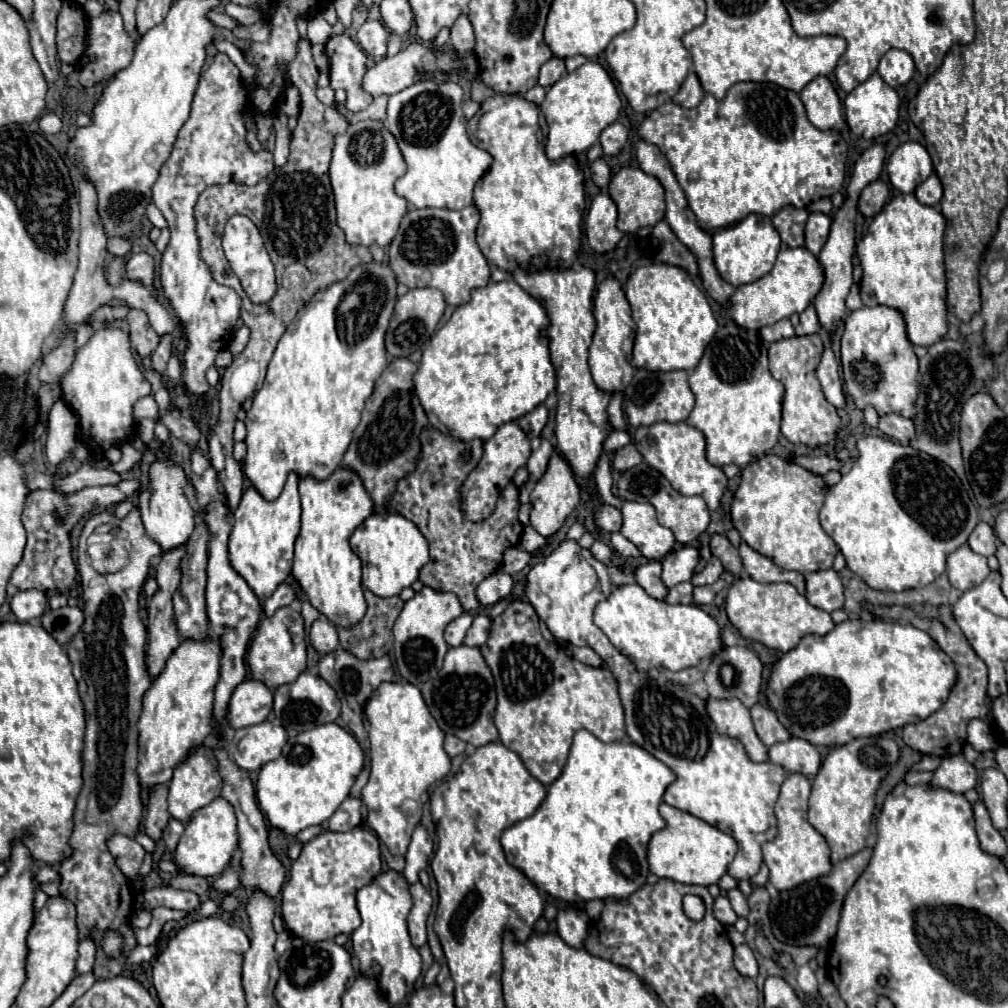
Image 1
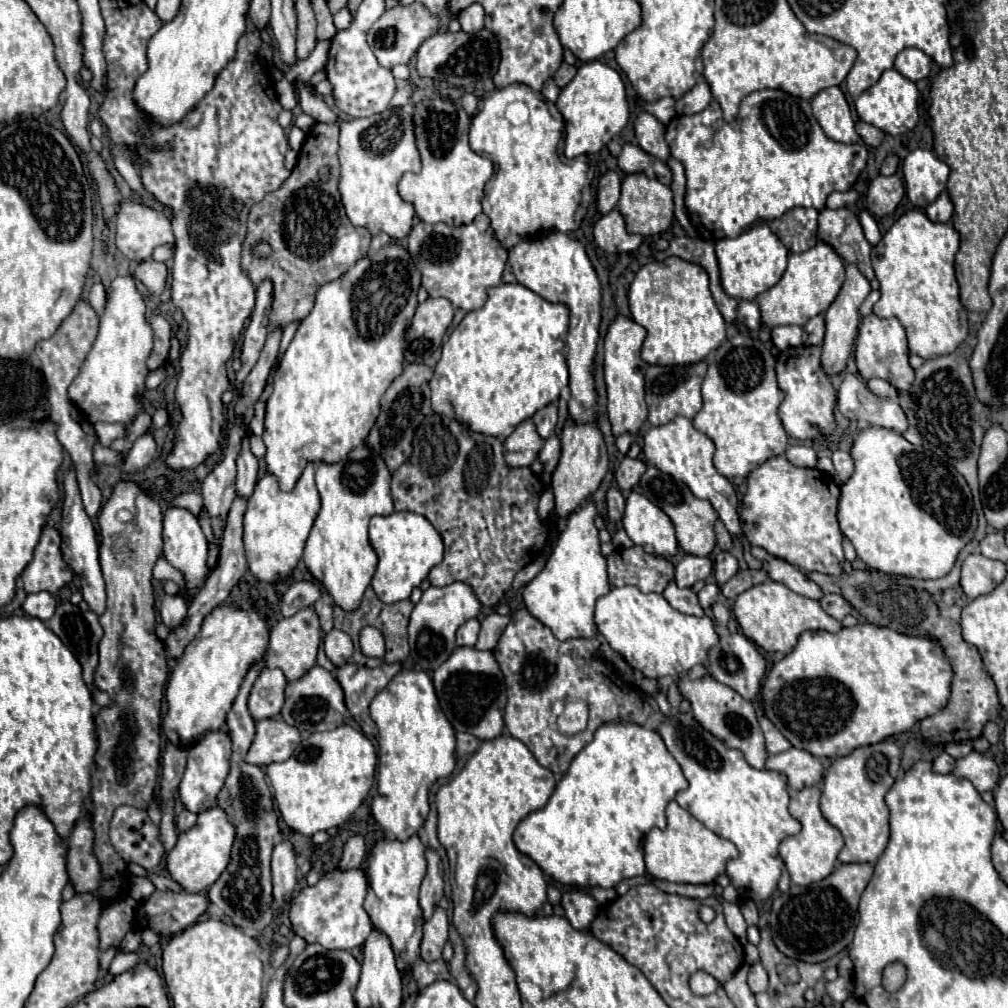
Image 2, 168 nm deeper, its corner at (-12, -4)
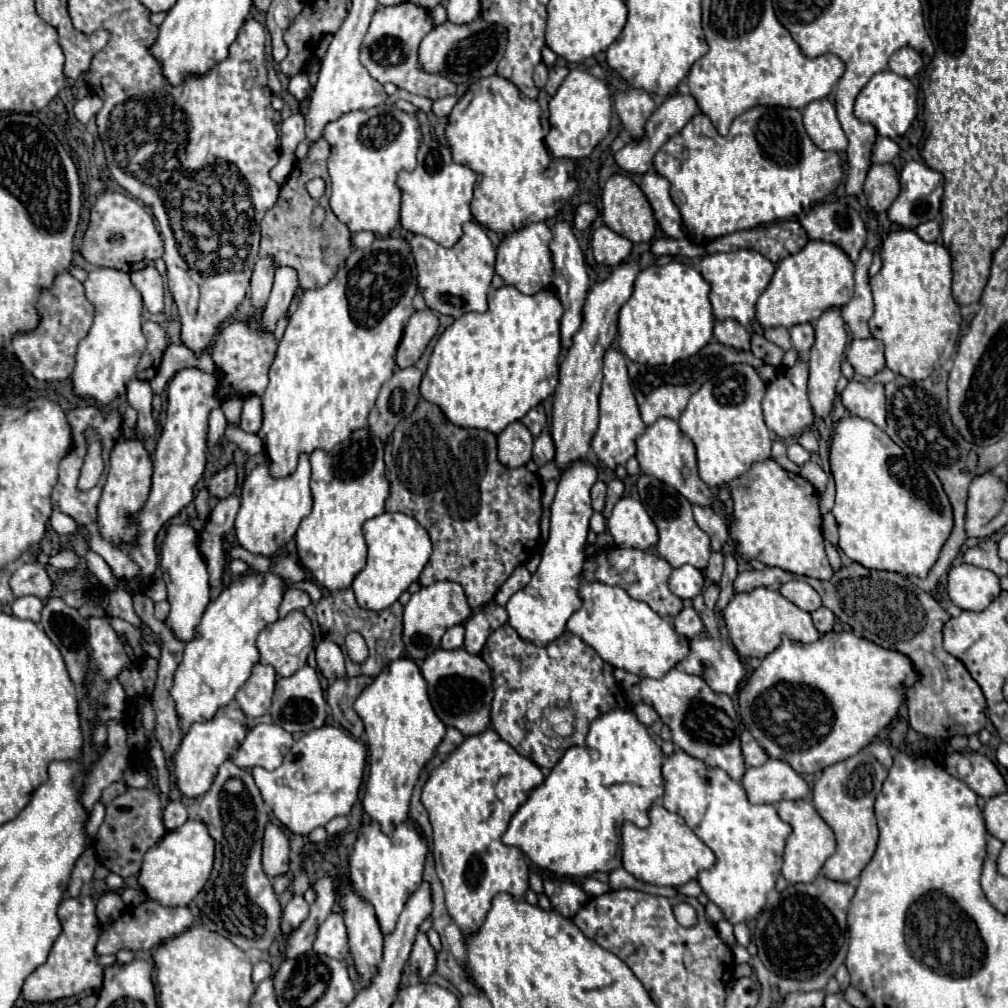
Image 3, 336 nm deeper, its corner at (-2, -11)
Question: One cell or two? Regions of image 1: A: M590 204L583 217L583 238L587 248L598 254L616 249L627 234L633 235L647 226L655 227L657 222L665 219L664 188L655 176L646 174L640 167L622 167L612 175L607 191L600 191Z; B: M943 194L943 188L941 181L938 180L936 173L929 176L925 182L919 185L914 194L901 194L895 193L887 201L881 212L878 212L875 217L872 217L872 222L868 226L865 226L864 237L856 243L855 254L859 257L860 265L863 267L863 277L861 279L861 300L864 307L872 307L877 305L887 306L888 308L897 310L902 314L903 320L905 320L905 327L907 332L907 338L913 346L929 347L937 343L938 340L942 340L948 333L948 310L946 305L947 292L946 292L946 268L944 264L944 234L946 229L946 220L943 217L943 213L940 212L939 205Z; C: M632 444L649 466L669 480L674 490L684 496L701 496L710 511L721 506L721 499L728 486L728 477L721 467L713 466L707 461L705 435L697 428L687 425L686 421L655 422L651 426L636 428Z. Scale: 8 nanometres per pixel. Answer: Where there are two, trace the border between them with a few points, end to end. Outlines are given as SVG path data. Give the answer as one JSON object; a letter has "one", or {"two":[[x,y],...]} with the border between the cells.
{"A":{"two":[[607,191],[609,198],[616,207],[617,218],[615,224],[626,234]]},"B":{"two":[[914,194],[921,203],[938,208]]},"C":"one"}

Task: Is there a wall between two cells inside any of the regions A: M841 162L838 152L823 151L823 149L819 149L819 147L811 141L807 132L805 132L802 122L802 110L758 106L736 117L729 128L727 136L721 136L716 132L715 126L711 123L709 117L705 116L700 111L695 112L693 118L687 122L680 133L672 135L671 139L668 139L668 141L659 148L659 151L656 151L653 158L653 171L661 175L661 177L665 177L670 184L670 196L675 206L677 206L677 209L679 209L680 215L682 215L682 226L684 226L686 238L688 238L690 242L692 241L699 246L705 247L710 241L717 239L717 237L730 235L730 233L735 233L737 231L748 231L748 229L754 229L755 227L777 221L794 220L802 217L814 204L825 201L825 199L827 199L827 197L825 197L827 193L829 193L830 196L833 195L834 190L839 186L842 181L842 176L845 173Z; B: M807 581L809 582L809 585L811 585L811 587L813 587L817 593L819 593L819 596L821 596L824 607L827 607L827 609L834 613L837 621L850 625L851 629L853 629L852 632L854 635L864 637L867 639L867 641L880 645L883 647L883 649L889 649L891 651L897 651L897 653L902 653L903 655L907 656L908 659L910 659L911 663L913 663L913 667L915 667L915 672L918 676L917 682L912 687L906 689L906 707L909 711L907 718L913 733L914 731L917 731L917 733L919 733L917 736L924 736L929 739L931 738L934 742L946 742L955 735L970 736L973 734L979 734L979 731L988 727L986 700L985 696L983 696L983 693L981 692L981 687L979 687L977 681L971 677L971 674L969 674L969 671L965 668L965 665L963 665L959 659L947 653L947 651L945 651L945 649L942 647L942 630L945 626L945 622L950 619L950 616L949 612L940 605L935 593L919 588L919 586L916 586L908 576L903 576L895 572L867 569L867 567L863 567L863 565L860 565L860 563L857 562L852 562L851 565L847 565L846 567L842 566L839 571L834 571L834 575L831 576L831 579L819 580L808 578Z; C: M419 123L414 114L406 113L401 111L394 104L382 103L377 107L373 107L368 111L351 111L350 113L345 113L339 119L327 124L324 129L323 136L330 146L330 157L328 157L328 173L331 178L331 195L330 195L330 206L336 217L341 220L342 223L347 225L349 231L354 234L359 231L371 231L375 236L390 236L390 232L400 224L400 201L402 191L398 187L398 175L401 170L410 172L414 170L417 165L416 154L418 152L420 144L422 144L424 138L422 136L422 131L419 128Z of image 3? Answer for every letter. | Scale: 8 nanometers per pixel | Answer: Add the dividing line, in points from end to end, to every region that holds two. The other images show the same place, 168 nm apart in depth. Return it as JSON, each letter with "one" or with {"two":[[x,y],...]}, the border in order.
{"A":"one","B":"one","C":"one"}

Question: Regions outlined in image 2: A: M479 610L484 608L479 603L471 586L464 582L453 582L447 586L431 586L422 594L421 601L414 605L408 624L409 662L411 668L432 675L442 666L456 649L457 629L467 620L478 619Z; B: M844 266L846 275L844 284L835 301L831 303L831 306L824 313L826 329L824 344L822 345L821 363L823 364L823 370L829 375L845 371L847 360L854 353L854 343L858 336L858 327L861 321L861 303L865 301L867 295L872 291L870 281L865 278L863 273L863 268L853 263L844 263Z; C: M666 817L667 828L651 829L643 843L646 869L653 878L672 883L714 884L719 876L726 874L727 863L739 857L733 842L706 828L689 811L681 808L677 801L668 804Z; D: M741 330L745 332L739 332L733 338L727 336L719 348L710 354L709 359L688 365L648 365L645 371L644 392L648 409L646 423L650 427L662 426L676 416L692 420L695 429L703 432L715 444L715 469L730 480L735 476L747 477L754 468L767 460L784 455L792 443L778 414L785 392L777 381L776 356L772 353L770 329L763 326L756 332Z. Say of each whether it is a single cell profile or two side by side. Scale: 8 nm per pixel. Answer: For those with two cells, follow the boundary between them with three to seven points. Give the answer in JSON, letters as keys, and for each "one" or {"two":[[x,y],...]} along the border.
{"A":"one","B":"one","C":"one","D":{"two":[[709,359],[700,388],[702,405],[692,419]]}}

